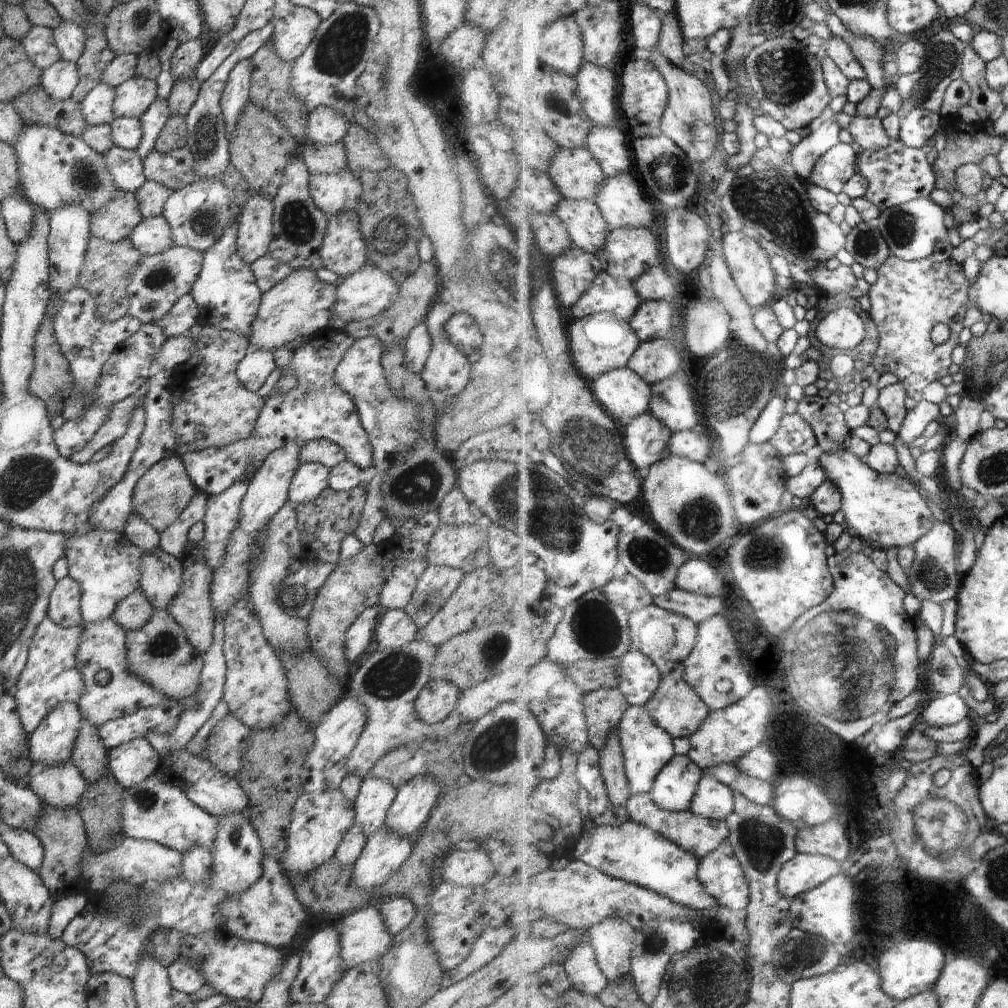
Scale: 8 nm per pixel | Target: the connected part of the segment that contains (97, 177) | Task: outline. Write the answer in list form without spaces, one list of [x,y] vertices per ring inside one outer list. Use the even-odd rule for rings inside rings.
[[[26,126],[13,148],[18,160],[18,180],[24,188],[22,194],[33,206],[51,212],[64,204],[78,202],[91,215],[112,200],[112,194],[118,188],[112,174],[108,174],[102,153],[92,150],[82,142],[82,138],[66,135],[62,130],[49,126]]]

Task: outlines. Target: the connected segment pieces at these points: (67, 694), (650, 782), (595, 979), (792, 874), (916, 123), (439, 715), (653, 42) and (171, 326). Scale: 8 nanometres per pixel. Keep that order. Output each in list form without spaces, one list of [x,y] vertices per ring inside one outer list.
[[[48,616],[36,628],[28,649],[24,672],[12,693],[16,700],[16,710],[27,735],[34,734],[43,718],[46,718],[60,704],[77,704],[84,694],[84,680],[78,672],[76,654],[82,636],[82,625],[62,628]]]
[[[631,706],[624,716],[619,729],[627,760],[627,774],[628,780],[630,780],[632,796],[651,793],[660,772],[677,755],[675,737],[663,726],[660,726],[656,716],[652,716],[646,706]]]
[[[584,936],[578,942],[578,946],[574,948],[574,952],[570,954],[570,958],[566,962],[566,970],[568,970],[570,978],[574,980],[576,988],[580,988],[582,992],[588,992],[588,994],[600,994],[610,984],[606,974],[598,968],[596,952],[592,948],[589,936]]]
[[[798,853],[780,872],[780,890],[784,896],[796,898],[834,878],[840,870],[838,860],[824,855]]]
[[[918,108],[914,112],[910,112],[906,118],[902,117],[901,140],[908,146],[929,149],[928,142],[930,138],[934,138],[941,130],[942,121],[945,117],[931,110]]]
[[[430,679],[418,693],[414,712],[424,724],[434,725],[454,716],[462,691],[446,680]]]
[[[638,6],[634,12],[634,34],[638,38],[638,46],[646,50],[654,50],[660,44],[662,34],[662,18],[650,6]]]
[[[191,294],[184,295],[170,310],[164,318],[158,322],[152,322],[158,328],[162,328],[166,338],[176,338],[177,336],[186,335],[190,328],[200,322],[198,305]]]

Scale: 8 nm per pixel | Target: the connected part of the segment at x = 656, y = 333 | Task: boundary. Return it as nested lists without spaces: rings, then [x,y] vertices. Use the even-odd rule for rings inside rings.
[[[650,302],[640,308],[636,320],[632,320],[632,328],[640,334],[643,342],[668,338],[674,330],[674,306],[670,302]]]

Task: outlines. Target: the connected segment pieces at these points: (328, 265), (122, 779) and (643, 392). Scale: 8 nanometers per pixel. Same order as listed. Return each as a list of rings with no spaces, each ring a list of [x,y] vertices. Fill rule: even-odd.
[[[355,210],[328,218],[320,256],[323,267],[340,276],[340,279],[368,264],[368,249],[360,228],[360,219]]]
[[[136,738],[109,749],[109,770],[114,778],[129,789],[157,772],[161,757],[146,740]]]
[[[629,366],[599,376],[593,387],[598,400],[618,420],[630,420],[650,412],[655,395],[653,385]]]

